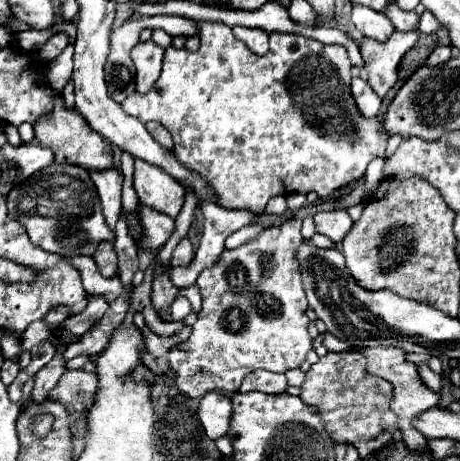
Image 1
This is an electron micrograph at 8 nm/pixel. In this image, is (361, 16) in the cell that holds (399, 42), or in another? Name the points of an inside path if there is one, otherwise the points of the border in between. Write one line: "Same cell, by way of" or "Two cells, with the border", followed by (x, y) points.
Two cells, with the border (362, 38), (370, 38), (376, 41), (384, 42), (388, 40), (388, 37), (392, 36), (392, 33), (395, 30)

